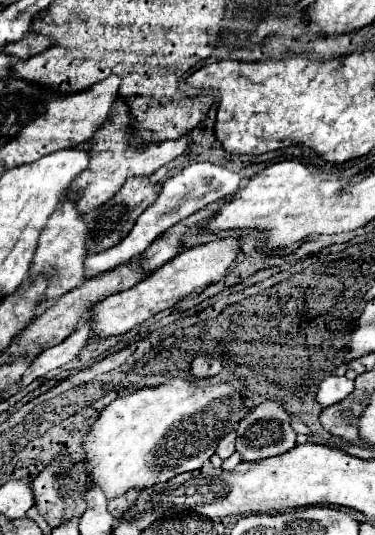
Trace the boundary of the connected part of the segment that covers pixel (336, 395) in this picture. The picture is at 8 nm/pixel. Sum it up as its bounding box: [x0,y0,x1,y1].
[316,375,354,407]

